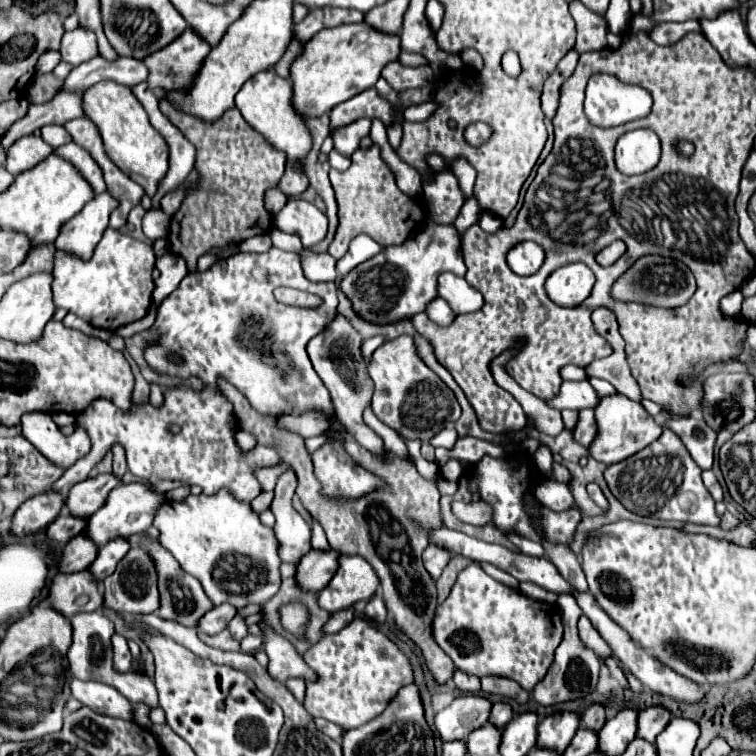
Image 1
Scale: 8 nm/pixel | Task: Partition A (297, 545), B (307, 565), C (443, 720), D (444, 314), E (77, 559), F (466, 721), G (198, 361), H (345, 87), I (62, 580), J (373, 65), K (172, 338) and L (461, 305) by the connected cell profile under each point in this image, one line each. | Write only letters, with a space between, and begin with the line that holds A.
A
B
C F
D
E
G K
H J
I
L

